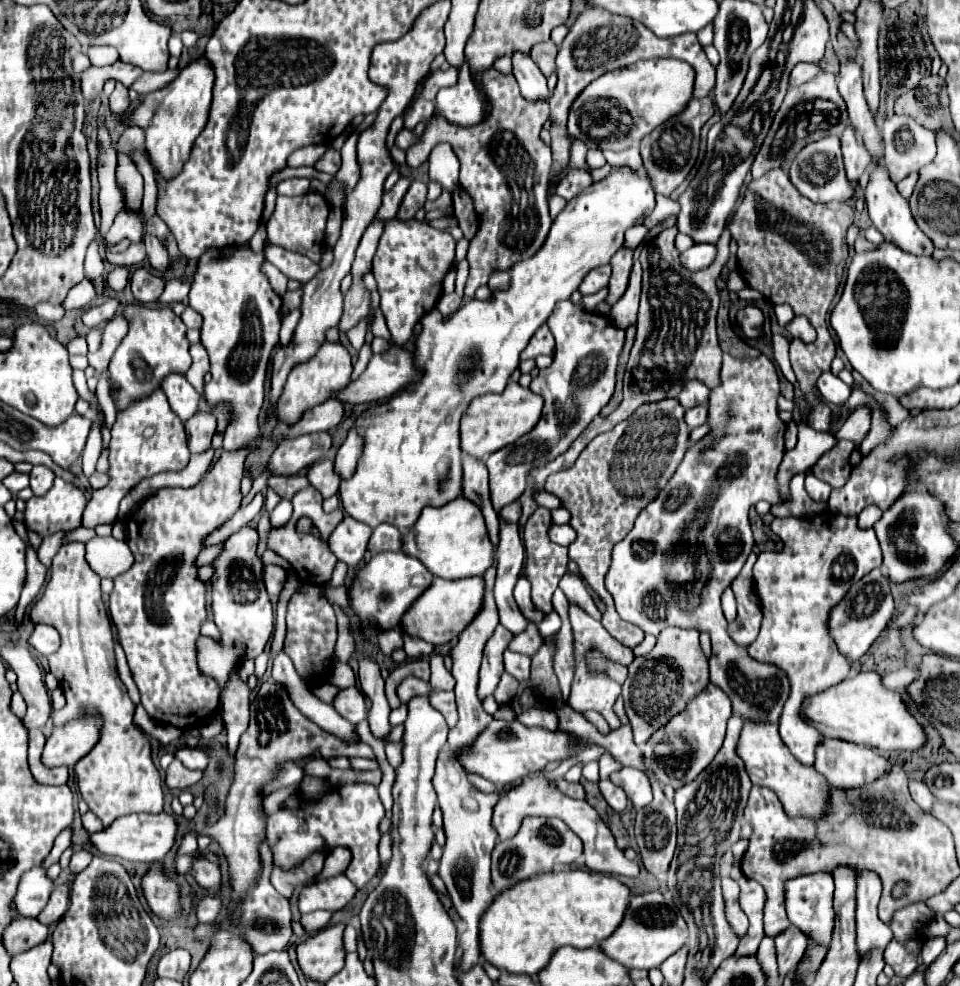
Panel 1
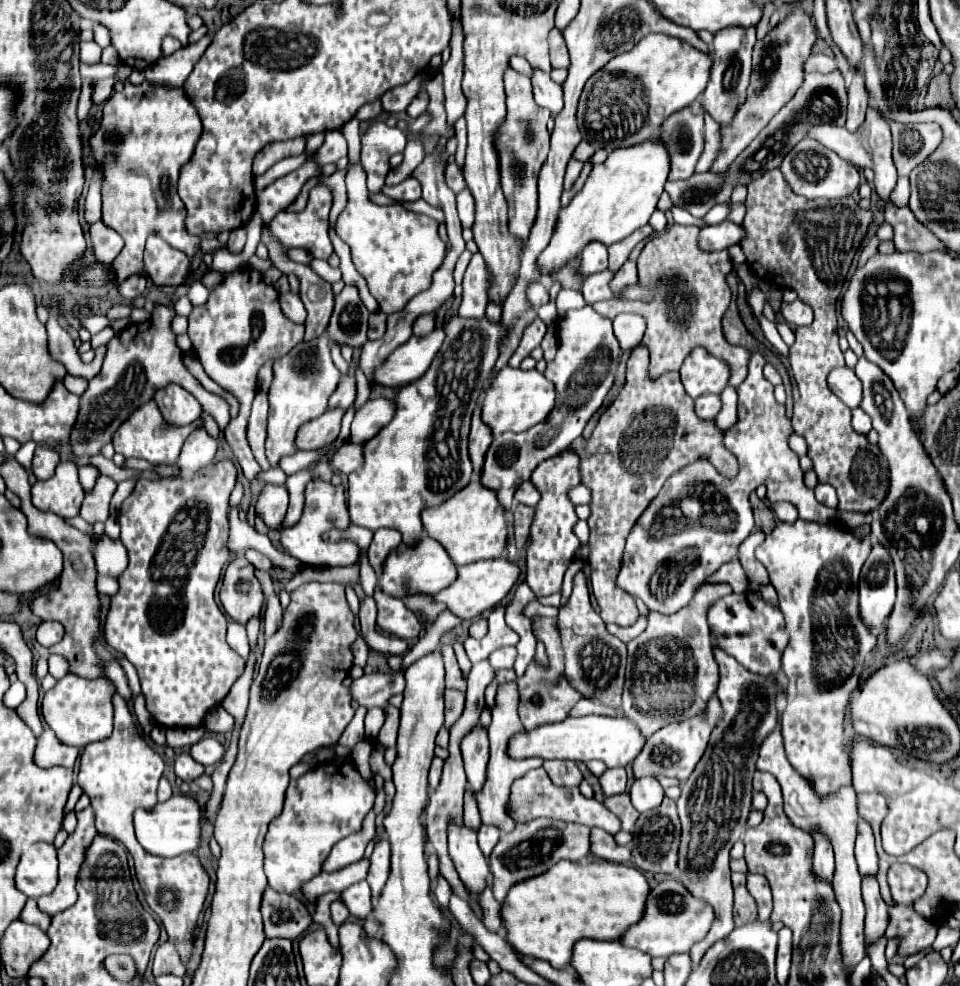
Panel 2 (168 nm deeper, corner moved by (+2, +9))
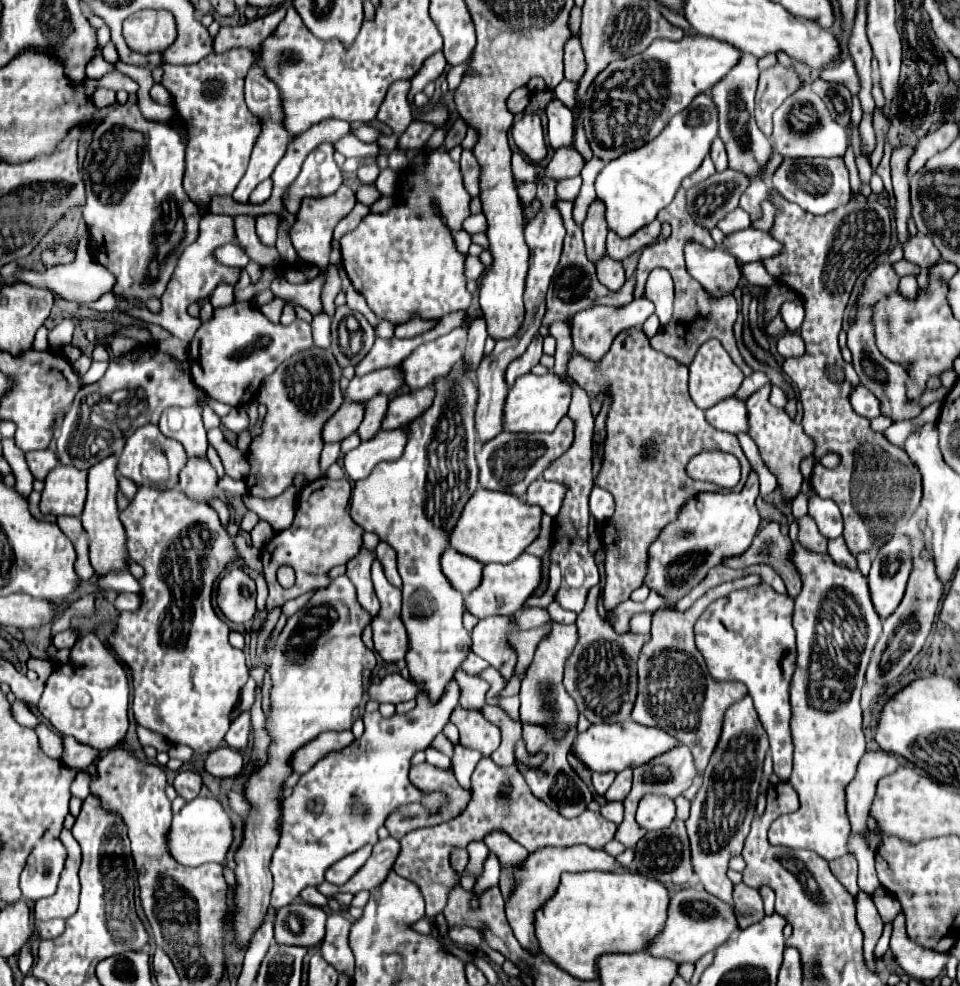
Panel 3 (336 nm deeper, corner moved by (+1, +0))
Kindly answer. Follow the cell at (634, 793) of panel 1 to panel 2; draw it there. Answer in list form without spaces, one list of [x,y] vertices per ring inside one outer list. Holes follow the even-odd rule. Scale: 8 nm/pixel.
[[[646,776],[646,778],[634,780],[634,784],[630,788],[630,796],[632,796],[632,806],[638,812],[646,812],[646,810],[654,810],[654,806],[662,804],[664,790],[656,778]]]

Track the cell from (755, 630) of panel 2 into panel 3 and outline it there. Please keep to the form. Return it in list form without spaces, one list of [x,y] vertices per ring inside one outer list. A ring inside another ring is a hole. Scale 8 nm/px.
[[[755,585],[713,601],[695,623],[695,643],[713,679],[741,681],[747,685],[771,739],[773,771],[781,779],[789,779],[793,759],[789,681],[795,671],[795,629],[791,625],[791,607],[793,599],[789,595],[777,595],[767,585]]]

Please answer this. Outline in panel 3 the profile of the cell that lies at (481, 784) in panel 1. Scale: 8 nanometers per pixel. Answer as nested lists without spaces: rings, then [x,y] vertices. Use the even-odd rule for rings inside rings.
[[[440,732],[435,739],[432,741],[431,745],[432,748],[442,752],[443,754],[447,755],[448,757],[452,757],[454,754],[454,746],[453,744],[445,737],[443,732]]]

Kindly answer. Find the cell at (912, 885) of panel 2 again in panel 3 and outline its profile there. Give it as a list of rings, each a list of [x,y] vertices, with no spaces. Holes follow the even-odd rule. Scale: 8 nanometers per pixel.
[[[879,889],[875,893],[875,899],[873,901],[875,901],[875,907],[877,907],[883,923],[891,923],[899,913],[903,913],[901,903],[891,893],[887,893],[885,889]]]

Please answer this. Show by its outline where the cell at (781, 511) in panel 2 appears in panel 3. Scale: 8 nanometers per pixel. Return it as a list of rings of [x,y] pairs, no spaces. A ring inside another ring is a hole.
[[[805,515],[797,519],[799,525],[799,543],[811,551],[825,551],[827,549],[827,539],[823,539],[823,535],[819,535],[815,521]]]

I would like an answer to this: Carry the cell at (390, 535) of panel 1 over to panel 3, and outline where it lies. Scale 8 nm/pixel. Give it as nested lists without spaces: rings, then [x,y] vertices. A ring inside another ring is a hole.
[[[381,541],[381,543],[377,545],[377,549],[375,549],[375,555],[377,555],[377,559],[379,559],[381,567],[383,567],[383,573],[385,573],[387,581],[389,581],[391,585],[395,585],[395,587],[401,587],[401,579],[399,579],[397,567],[395,567],[395,559],[397,559],[395,549],[393,549],[391,545],[387,545],[387,543]]]

